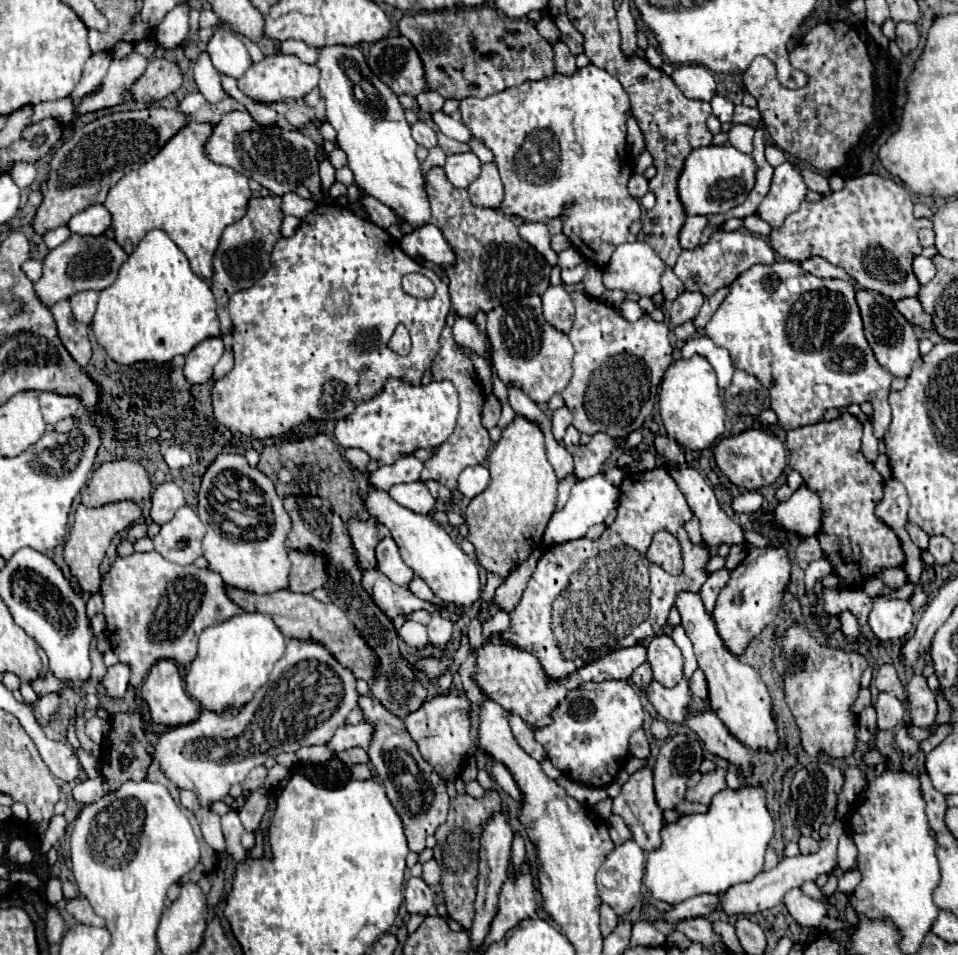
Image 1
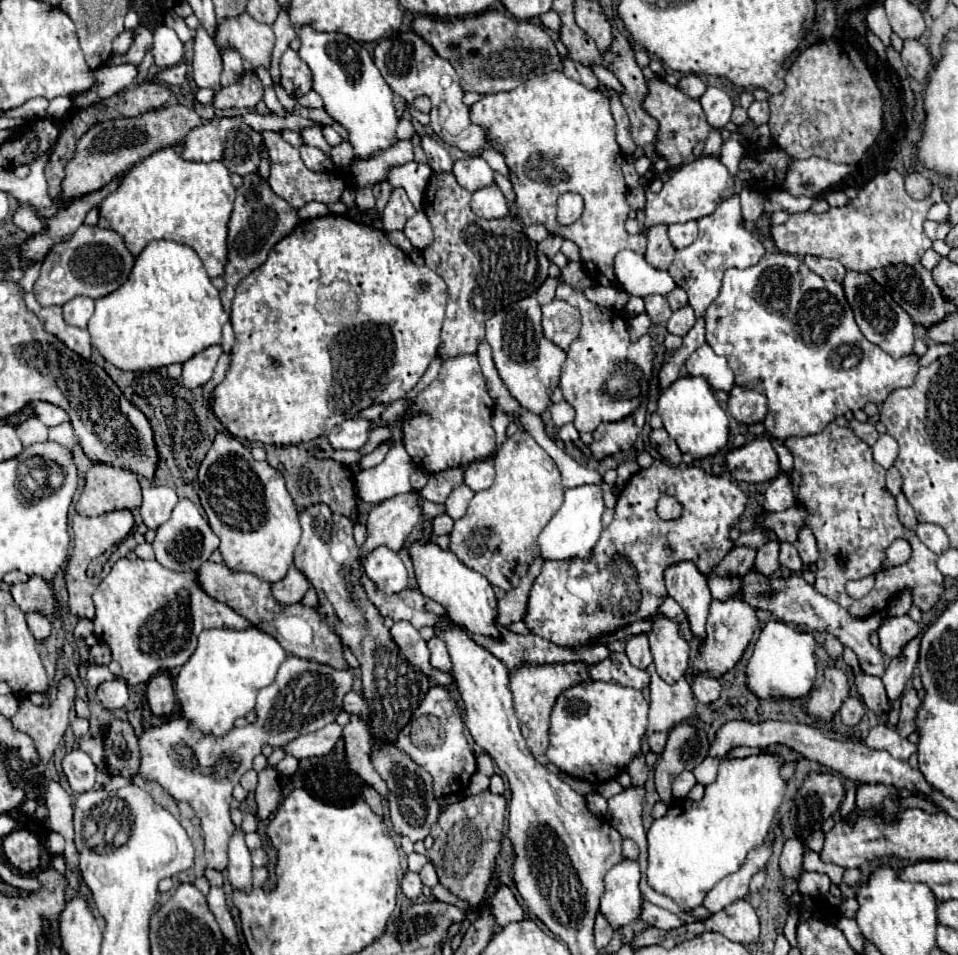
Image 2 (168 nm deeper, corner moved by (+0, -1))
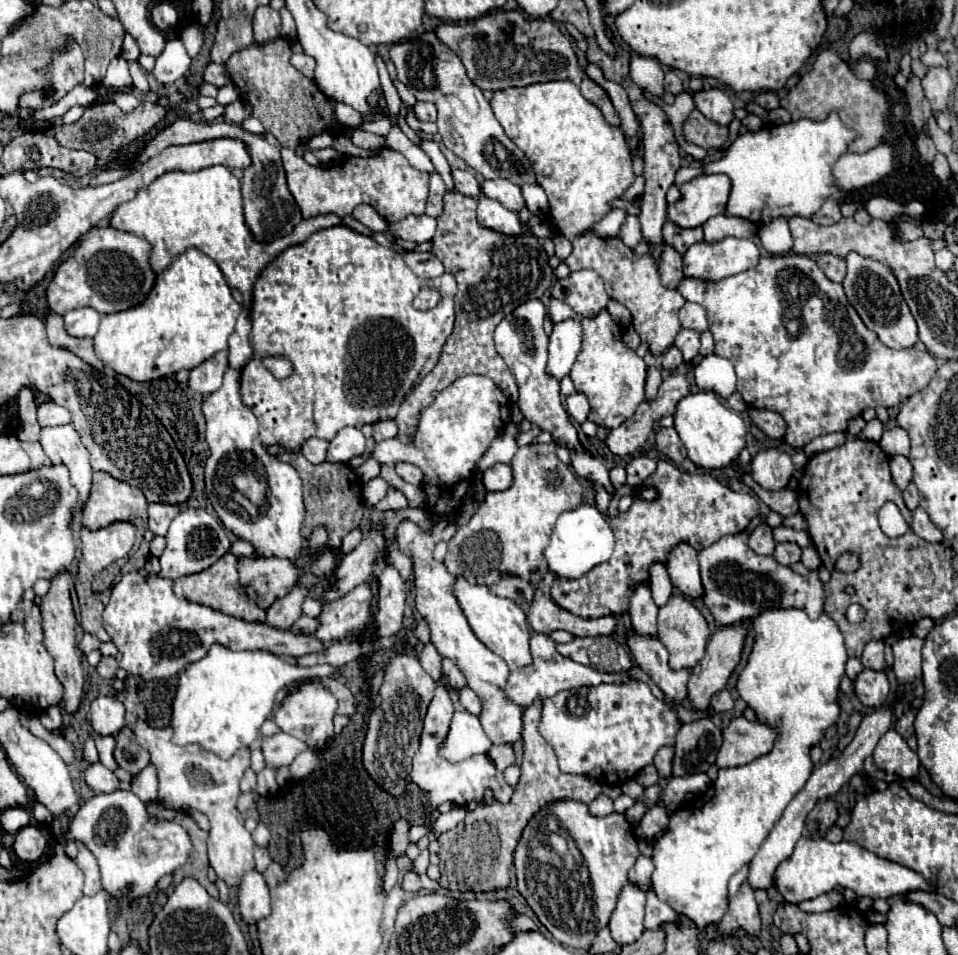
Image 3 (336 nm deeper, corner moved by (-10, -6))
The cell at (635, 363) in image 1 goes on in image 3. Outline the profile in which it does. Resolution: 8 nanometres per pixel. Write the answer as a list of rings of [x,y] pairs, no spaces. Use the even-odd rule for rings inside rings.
[[[551,300],[549,304],[549,316],[551,322],[563,322],[565,318],[577,318],[583,326],[583,342],[581,342],[581,352],[571,368],[571,380],[575,382],[575,388],[583,394],[587,394],[589,404],[591,404],[591,414],[589,418],[607,428],[617,428],[621,426],[627,418],[633,416],[635,408],[645,400],[645,376],[647,376],[647,366],[643,358],[639,358],[633,350],[625,348],[621,334],[623,330],[611,320],[609,312],[603,310],[595,318],[579,318],[573,308],[569,308],[565,302]]]

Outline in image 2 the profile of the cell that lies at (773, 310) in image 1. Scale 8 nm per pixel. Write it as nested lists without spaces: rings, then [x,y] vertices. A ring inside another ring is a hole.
[[[767,253],[753,267],[727,269],[719,297],[705,313],[705,329],[711,349],[717,355],[727,357],[735,373],[735,383],[759,391],[769,399],[769,411],[763,425],[767,433],[777,439],[817,435],[849,409],[863,409],[869,401],[881,405],[893,389],[913,385],[919,371],[917,355],[893,359],[883,353],[883,349],[869,343],[853,319],[843,287],[833,283],[833,289],[829,291],[827,281],[807,269],[797,255]]]

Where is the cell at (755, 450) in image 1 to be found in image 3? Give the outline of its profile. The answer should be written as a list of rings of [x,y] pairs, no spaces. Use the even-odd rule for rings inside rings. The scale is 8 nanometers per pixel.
[[[769,448],[759,452],[751,460],[751,476],[765,490],[783,490],[793,476],[795,466],[791,456],[779,452],[777,448]]]

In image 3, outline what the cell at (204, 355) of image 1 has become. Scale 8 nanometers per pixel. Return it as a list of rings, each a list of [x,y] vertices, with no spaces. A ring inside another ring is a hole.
[[[217,352],[213,358],[205,360],[201,366],[191,370],[189,376],[189,388],[207,396],[221,388],[223,372],[227,368],[227,352]]]

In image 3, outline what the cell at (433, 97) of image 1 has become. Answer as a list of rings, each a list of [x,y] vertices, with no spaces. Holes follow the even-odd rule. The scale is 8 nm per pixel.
[[[415,102],[413,112],[415,112],[417,120],[421,120],[421,122],[435,122],[437,120],[437,108],[431,102]]]

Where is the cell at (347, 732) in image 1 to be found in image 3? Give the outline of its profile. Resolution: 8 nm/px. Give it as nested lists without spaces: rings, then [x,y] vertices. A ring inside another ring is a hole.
[[[279,732],[273,736],[261,736],[261,750],[269,768],[289,766],[303,748],[305,748],[305,742],[285,732]]]

